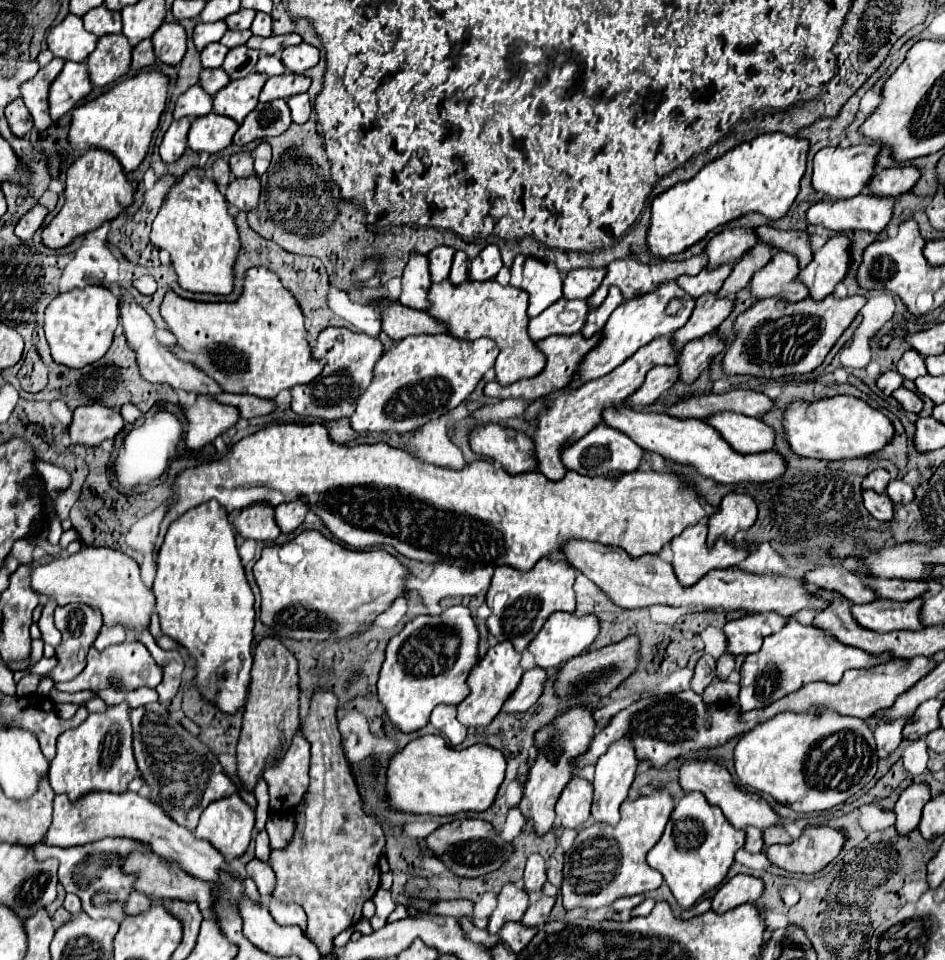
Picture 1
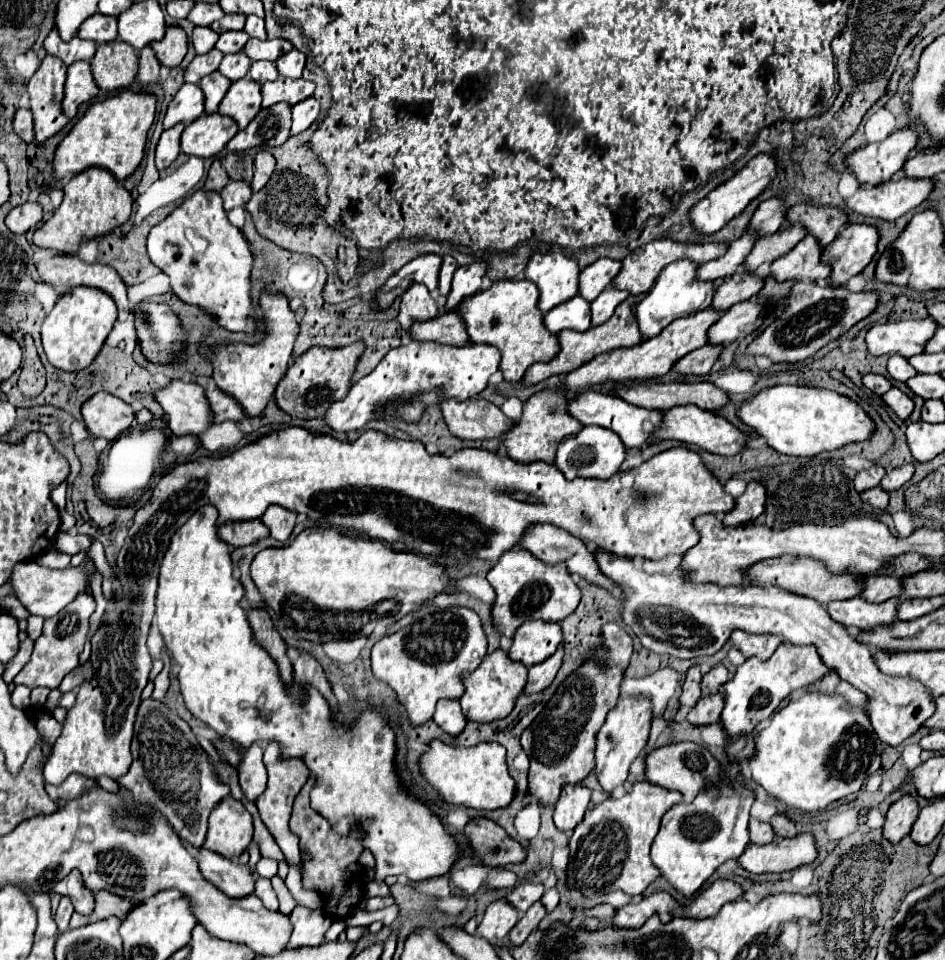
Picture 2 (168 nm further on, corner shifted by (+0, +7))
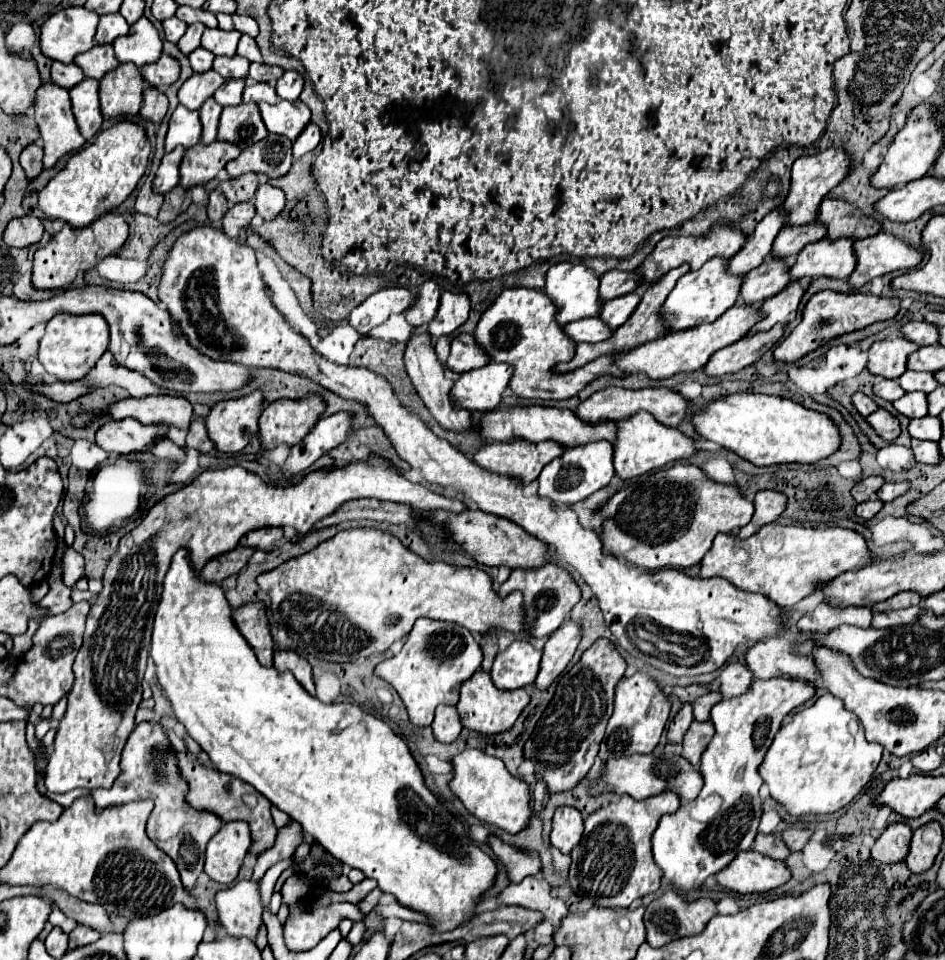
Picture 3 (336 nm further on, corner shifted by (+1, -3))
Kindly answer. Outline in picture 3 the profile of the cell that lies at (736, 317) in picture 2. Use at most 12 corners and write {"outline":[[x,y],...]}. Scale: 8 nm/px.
{"outline":[[791,281],[761,305],[751,333],[791,323],[809,285]]}

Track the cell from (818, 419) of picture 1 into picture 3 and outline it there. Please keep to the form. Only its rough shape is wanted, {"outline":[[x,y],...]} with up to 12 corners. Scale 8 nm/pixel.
{"outline":[[733,393],[691,413],[701,437],[759,467],[839,447],[829,417]]}

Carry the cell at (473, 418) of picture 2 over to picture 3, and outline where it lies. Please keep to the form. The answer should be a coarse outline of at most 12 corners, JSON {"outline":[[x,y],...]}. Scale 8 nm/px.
{"outline":[[427,333],[413,335],[405,367],[443,429],[471,429]]}

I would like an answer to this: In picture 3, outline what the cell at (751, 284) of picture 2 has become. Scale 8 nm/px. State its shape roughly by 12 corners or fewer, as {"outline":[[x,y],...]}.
{"outline":[[771,257],[743,275],[747,305],[777,295],[789,281],[785,259]]}

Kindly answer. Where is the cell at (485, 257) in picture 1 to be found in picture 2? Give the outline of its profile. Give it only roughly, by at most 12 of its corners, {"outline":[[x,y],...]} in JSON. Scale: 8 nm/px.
{"outline":[[474,261],[458,267],[446,309],[474,295],[490,265]]}

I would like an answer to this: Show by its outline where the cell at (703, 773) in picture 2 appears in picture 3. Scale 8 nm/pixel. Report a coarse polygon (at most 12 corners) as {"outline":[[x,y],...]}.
{"outline":[[631,755],[603,763],[589,795],[635,801],[675,791],[683,803],[703,787],[679,755]]}

